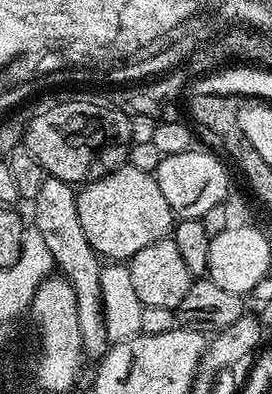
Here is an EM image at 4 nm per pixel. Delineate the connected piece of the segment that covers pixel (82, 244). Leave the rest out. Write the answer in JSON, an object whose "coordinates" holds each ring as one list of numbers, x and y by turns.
{"coordinates":[[50,175,44,176,33,198,33,204,35,204,33,227,39,232,41,239,45,239,45,247,49,247,52,262,64,276,68,277,75,288,77,323,81,327,83,356,87,359,91,359,91,357,98,359,109,348,109,341,105,336,103,295,99,291,101,261,95,248,89,243,89,239,85,239,85,230,81,228,81,219,77,215,76,186]]}

